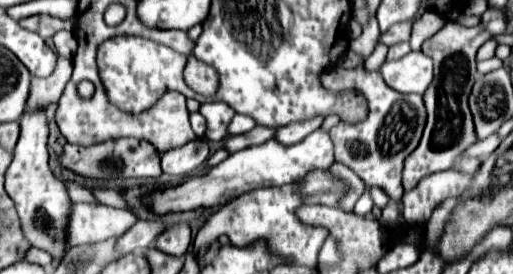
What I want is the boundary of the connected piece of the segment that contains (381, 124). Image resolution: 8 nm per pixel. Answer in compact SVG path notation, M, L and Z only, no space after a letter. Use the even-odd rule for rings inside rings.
M363 63L353 69L335 65L321 75L321 83L331 91L341 91L341 87L357 87L369 101L369 117L365 121L337 123L331 129L331 141L335 145L335 161L345 163L345 167L355 171L367 187L383 187L391 199L401 199L403 161L419 145L425 127L423 97L393 91L381 79L379 69L367 71Z

